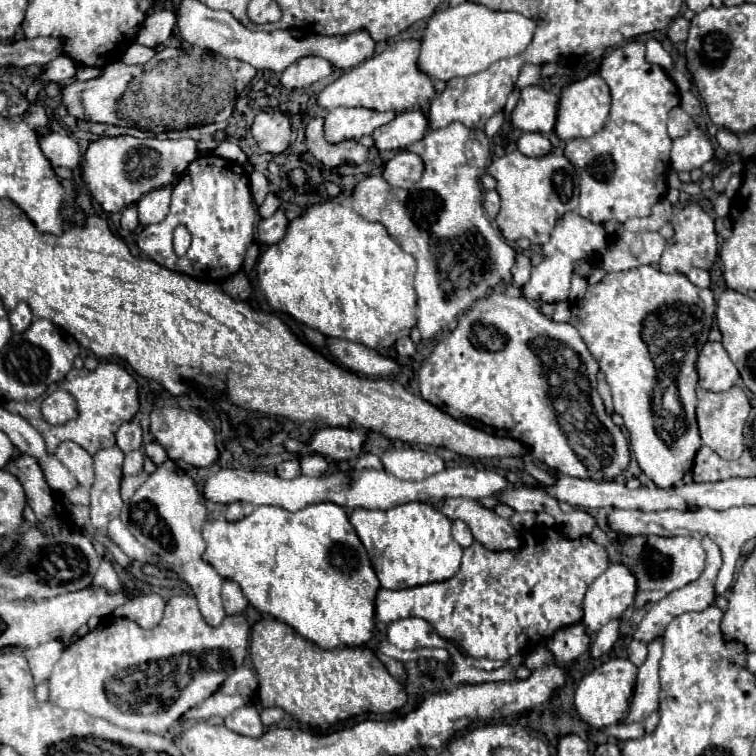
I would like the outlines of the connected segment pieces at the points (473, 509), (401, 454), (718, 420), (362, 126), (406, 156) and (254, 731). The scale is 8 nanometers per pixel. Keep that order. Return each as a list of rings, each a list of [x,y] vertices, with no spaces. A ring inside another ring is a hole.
[[[445,499],[439,511],[449,519],[465,521],[473,533],[473,539],[487,549],[499,551],[519,547],[513,525],[473,499]]]
[[[389,449],[381,455],[381,463],[391,475],[403,481],[421,481],[443,471],[445,467],[435,453],[421,449]]]
[[[733,385],[731,389],[721,393],[703,391],[697,403],[697,427],[701,443],[711,447],[725,461],[739,459],[743,453],[743,427],[749,411],[751,411],[749,399],[745,395],[745,389],[739,385]]]
[[[339,107],[329,111],[325,119],[325,137],[331,143],[339,143],[345,139],[359,139],[363,135],[371,135],[377,127],[383,127],[395,117],[395,113],[379,113],[369,109],[347,109]]]
[[[399,151],[395,157],[385,161],[383,179],[397,189],[413,187],[423,175],[423,161],[411,151]]]
[[[241,707],[241,709],[233,711],[231,715],[227,715],[225,727],[229,731],[235,731],[239,735],[249,735],[249,737],[257,737],[265,731],[265,727],[259,721],[259,713],[255,711],[255,707]]]

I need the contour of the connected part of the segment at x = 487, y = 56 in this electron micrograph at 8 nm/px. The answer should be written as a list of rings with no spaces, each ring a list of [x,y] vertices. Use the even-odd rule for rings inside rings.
[[[471,1],[437,9],[425,25],[417,65],[431,79],[439,81],[481,73],[499,59],[521,55],[529,47],[537,25],[539,23],[531,17],[523,17],[513,11],[491,11]]]

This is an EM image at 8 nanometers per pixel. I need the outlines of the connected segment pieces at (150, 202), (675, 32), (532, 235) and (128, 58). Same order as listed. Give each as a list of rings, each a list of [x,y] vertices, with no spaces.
[[[167,187],[149,191],[137,203],[139,223],[141,225],[151,225],[151,223],[159,223],[161,219],[165,219],[165,215],[169,213],[169,195],[171,195],[171,189],[167,189]]]
[[[683,17],[673,19],[673,23],[671,23],[671,27],[669,27],[669,39],[671,39],[671,41],[685,41],[687,29],[689,29],[689,23],[687,23]]]
[[[515,149],[497,157],[487,173],[497,181],[495,191],[501,197],[501,211],[495,223],[507,241],[525,237],[533,245],[543,245],[551,235],[555,219],[577,209],[579,187],[575,181],[575,167],[563,155],[549,153],[543,157],[525,157]]]
[[[133,43],[125,55],[123,55],[123,63],[129,63],[129,65],[143,65],[147,61],[151,61],[155,55],[155,49],[149,49],[149,47],[143,47],[139,43]]]

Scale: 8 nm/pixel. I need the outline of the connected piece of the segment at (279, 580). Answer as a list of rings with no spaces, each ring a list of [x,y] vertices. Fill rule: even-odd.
[[[333,501],[313,503],[299,511],[259,505],[241,521],[215,519],[203,527],[207,551],[203,559],[223,577],[239,583],[243,595],[255,609],[293,627],[301,637],[315,643],[319,649],[339,649],[367,645],[375,635],[375,597],[381,583],[375,575],[369,553],[353,533],[341,505]]]

